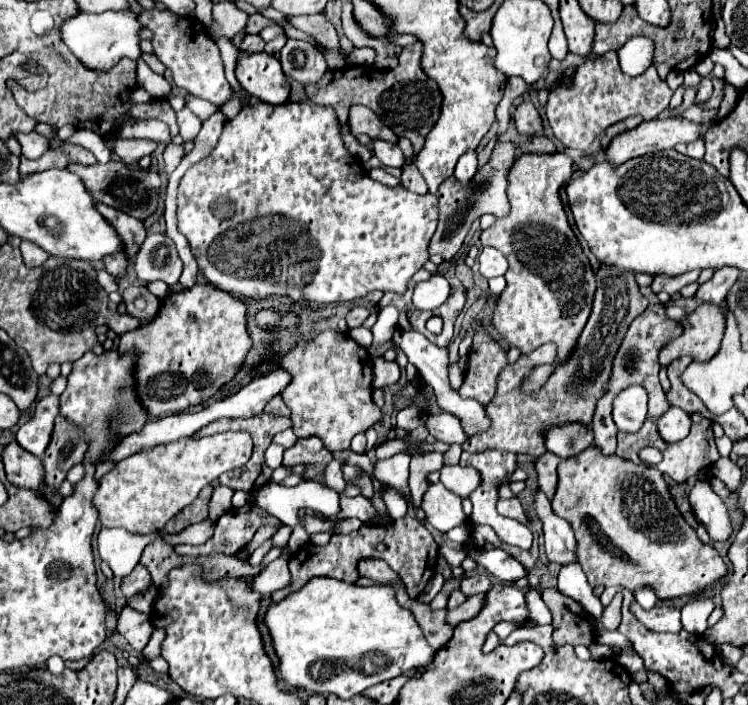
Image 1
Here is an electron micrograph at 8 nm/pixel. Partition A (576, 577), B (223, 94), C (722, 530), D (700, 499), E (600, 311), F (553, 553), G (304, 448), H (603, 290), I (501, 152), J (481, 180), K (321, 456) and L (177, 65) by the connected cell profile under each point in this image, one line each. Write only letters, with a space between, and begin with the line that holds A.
A
B L
C D
E H
F
G K
I J

